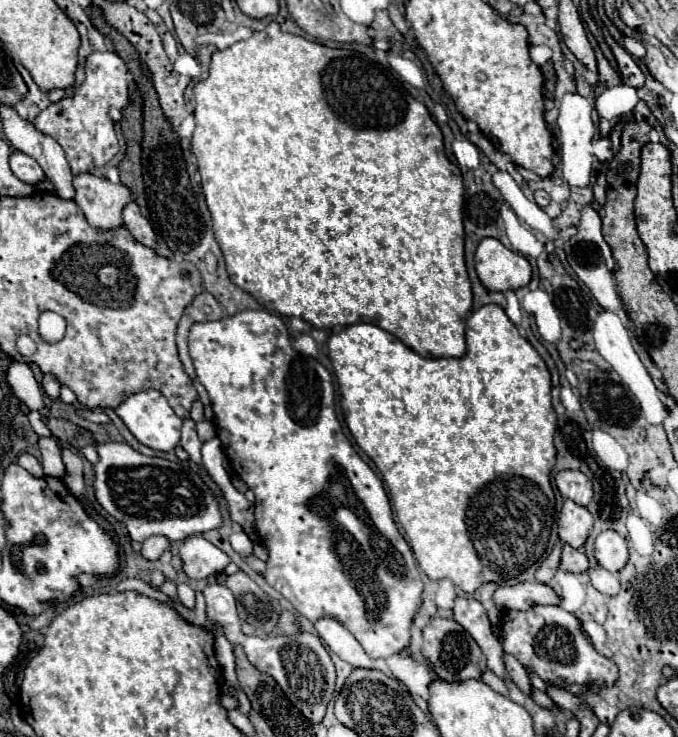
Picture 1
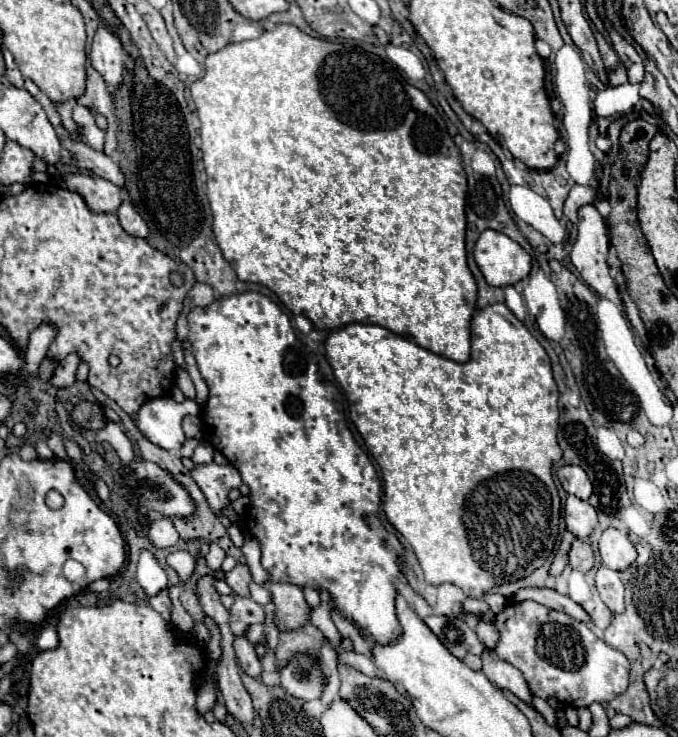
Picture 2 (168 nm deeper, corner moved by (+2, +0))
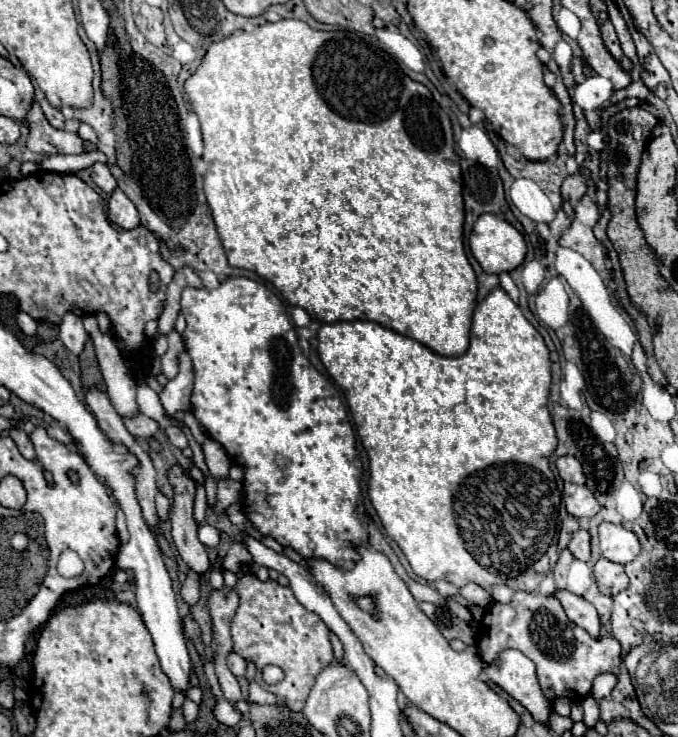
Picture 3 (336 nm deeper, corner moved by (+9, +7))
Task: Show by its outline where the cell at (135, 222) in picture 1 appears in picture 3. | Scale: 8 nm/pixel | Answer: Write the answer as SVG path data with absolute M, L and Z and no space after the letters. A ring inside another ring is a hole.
M116 188L110 196L110 202L108 202L108 216L114 224L118 224L120 228L124 230L132 230L140 224L140 218L138 218L138 210L136 206L128 200L128 196Z

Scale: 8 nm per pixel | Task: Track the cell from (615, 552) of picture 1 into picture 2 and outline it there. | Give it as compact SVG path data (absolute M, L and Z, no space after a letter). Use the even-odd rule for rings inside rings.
M613 527L603 531L599 539L599 551L601 551L603 565L607 565L609 569L617 569L617 571L627 569L637 559L637 551L633 543L629 541L627 533L613 529Z

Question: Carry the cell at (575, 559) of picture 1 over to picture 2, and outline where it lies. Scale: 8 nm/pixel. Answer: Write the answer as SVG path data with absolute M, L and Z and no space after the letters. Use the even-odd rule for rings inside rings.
M575 539L569 551L569 567L587 573L593 567L593 551L587 541Z

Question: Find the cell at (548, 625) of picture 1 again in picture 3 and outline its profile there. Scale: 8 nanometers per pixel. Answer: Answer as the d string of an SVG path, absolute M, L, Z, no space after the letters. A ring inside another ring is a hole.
M516 592L512 602L494 602L488 606L478 630L480 656L484 662L494 662L504 648L516 648L536 664L536 676L548 700L570 698L572 702L582 702L590 694L598 674L618 674L622 664L620 642L614 636L592 638L566 618L562 604L554 596L536 592Z

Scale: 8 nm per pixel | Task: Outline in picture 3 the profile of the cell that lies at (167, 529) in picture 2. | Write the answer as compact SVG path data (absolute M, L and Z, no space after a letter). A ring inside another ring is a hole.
M158 494L158 496L156 496L156 514L158 514L160 522L168 520L168 512L170 512L170 502L168 502L168 498L166 498L164 494Z

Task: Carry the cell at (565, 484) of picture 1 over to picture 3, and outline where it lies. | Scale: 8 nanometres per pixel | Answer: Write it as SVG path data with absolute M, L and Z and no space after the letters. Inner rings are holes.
M560 456L556 460L558 474L564 482L574 482L574 484L584 484L584 472L582 464L574 456Z

